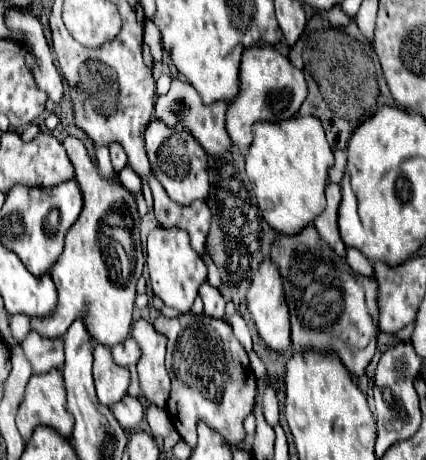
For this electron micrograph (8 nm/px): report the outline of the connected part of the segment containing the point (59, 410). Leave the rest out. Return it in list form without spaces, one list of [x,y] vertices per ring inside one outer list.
[[[53,368],[51,372],[47,374],[33,374],[29,378],[29,384],[25,388],[25,396],[23,396],[23,402],[19,404],[19,410],[17,410],[17,428],[23,436],[23,440],[27,442],[31,438],[31,432],[33,428],[37,426],[51,426],[55,428],[63,438],[69,438],[71,434],[71,428],[73,428],[73,422],[71,422],[71,416],[67,414],[67,408],[65,408],[65,390],[63,390],[63,376],[57,368]]]

